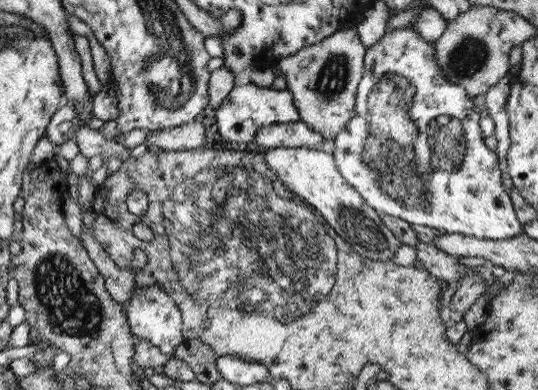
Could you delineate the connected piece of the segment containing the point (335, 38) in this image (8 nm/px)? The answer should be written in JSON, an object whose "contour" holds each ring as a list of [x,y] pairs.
{"contour":[[[347,27],[337,30],[319,43],[302,47],[293,55],[281,56],[272,67],[280,71],[285,79],[299,120],[324,140],[335,138],[345,123],[355,117],[354,101],[362,77],[364,50],[355,27]]]}

